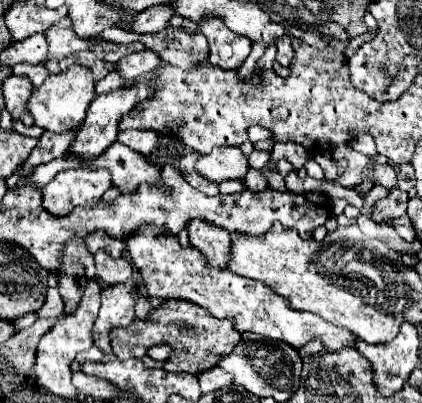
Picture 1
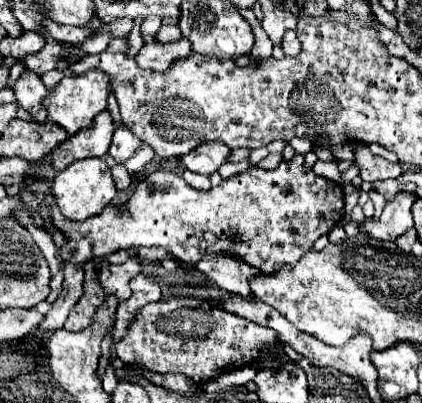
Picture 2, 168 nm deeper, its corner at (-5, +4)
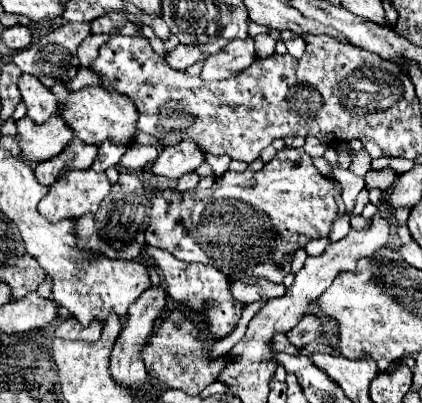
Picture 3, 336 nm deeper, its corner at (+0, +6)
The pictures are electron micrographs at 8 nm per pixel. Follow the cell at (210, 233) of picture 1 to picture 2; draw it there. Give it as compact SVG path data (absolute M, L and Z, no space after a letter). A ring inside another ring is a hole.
M217 254L217 258L203 258L195 270L205 276L209 284L241 296L251 296L249 280L259 274L253 266L245 266L243 262L237 262L237 258L225 258L221 254Z

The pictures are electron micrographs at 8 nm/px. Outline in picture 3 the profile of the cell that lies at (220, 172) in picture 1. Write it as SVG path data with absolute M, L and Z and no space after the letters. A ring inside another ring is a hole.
M184 140L176 146L168 146L156 158L152 172L168 178L180 178L186 172L194 172L202 162L206 162L206 152L192 144L192 140Z

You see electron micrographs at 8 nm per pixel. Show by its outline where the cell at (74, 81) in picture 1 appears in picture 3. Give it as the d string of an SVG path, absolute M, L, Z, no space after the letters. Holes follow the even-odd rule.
M88 86L78 92L70 92L58 114L72 128L74 136L86 144L102 144L106 138L114 140L116 144L128 144L136 134L136 106L132 100L124 98L124 94L104 86Z

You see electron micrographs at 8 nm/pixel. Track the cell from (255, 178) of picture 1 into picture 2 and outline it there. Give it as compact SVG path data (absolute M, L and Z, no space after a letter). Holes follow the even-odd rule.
M243 160L243 162L237 162L237 164L223 164L223 166L219 168L219 174L221 174L221 178L225 180L225 178L229 178L229 176L233 176L233 174L239 174L239 172L243 172L243 170L249 170L249 168L251 168L249 162Z

